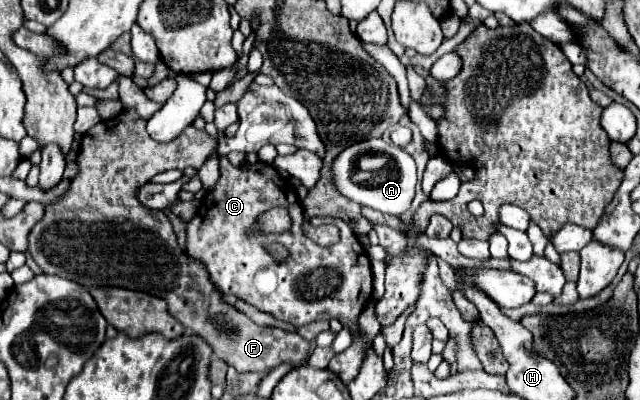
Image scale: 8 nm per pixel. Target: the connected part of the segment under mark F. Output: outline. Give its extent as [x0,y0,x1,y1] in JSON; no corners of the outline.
[29,109,309,373]

